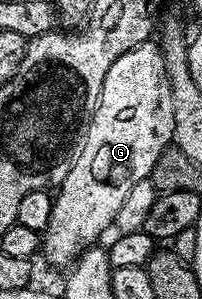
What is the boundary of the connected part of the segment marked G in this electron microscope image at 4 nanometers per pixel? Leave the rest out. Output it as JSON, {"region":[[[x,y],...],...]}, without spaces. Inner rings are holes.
{"region":[[[146,42],[111,62],[111,70],[107,70],[107,78],[103,78],[97,108],[83,133],[71,170],[53,196],[53,209],[43,233],[43,256],[45,252],[51,263],[68,265],[76,261],[86,248],[96,245],[101,231],[116,221],[119,206],[123,206],[123,198],[131,194],[131,186],[152,177],[155,162],[170,147],[174,126],[173,87],[169,84],[169,70],[162,49],[156,48],[153,42]]]}

